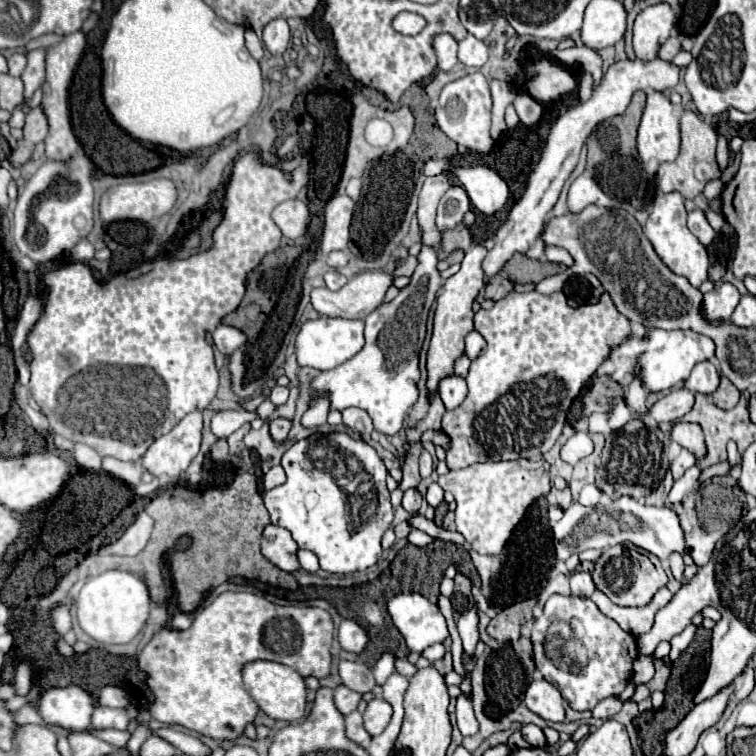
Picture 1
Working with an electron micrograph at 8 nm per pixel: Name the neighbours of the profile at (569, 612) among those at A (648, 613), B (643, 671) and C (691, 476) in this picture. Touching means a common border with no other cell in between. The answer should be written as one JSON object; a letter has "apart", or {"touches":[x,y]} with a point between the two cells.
{"A":{"touches":[611,618]},"B":{"touches":[632,667]},"C":"apart"}

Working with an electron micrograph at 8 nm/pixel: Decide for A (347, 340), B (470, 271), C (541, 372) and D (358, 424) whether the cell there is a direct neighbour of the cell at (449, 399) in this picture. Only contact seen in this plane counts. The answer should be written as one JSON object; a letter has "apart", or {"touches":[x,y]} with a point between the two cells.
{"A":"apart","B":{"touches":[441,381]},"C":{"touches":[463,400]},"D":"apart"}

